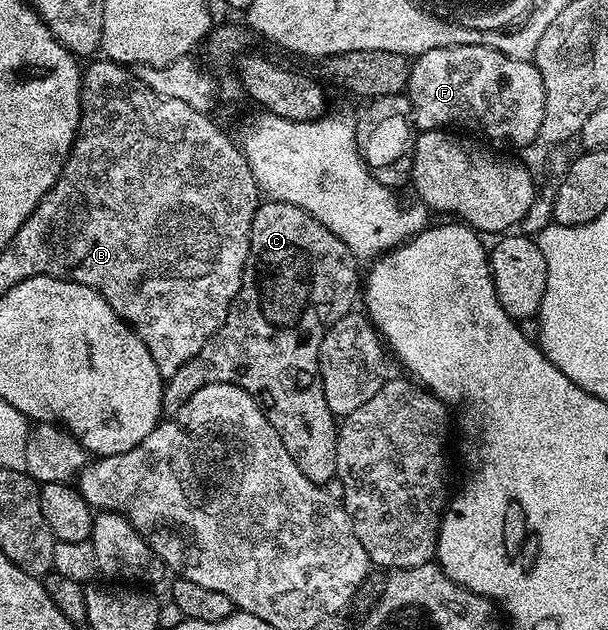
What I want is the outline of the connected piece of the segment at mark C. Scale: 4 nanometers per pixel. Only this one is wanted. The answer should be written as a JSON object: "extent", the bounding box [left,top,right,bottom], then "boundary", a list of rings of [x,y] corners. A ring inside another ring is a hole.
{"extent":[163,202,361,485],"boundary":[[[260,202],[251,222],[251,244],[247,264],[243,270],[243,283],[231,302],[231,308],[222,325],[196,355],[177,373],[166,376],[163,385],[163,415],[174,417],[181,408],[195,399],[197,389],[210,383],[232,383],[248,391],[263,408],[265,417],[281,437],[289,457],[297,461],[297,469],[320,485],[336,478],[337,419],[325,405],[325,389],[319,372],[319,346],[330,324],[352,314],[361,291],[360,260],[321,221],[317,221],[305,209],[292,203]]]}

